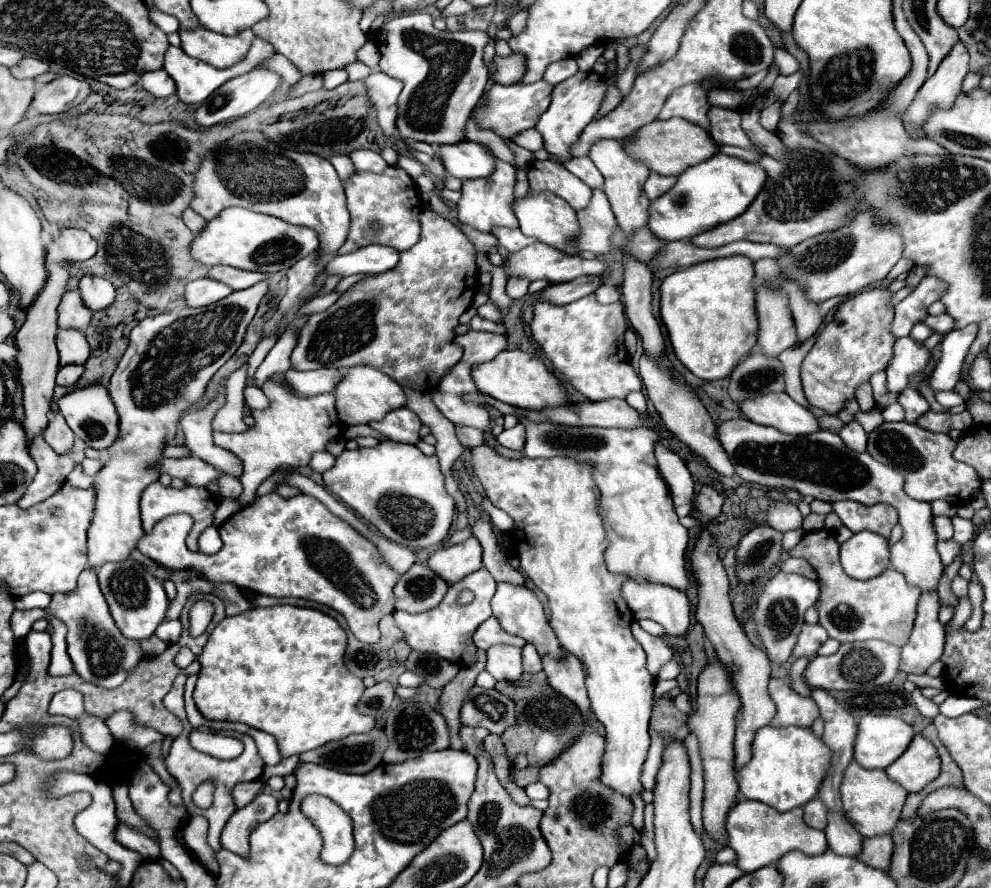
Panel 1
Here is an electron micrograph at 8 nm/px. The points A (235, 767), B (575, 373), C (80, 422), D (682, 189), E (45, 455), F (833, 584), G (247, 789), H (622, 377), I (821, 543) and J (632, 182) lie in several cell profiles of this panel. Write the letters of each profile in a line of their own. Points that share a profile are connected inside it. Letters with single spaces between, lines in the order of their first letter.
A
B H
C
D
E
F I
G
J

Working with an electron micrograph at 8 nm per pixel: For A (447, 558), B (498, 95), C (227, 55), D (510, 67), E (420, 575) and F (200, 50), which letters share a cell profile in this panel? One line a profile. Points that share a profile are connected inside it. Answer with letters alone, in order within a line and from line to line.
A
B
C F
D
E

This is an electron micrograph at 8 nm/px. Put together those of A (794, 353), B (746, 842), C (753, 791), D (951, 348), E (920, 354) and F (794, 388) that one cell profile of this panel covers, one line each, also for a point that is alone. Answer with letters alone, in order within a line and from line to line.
A F
B
C
D
E

